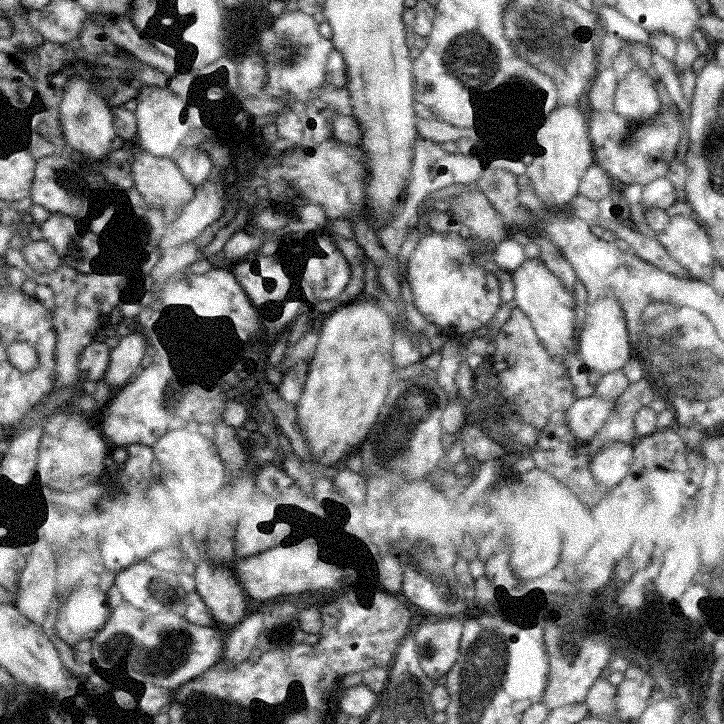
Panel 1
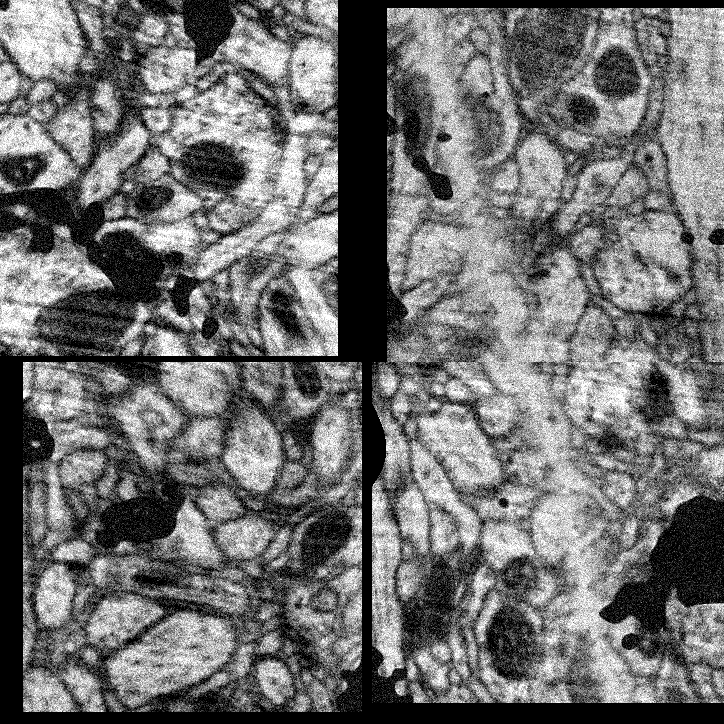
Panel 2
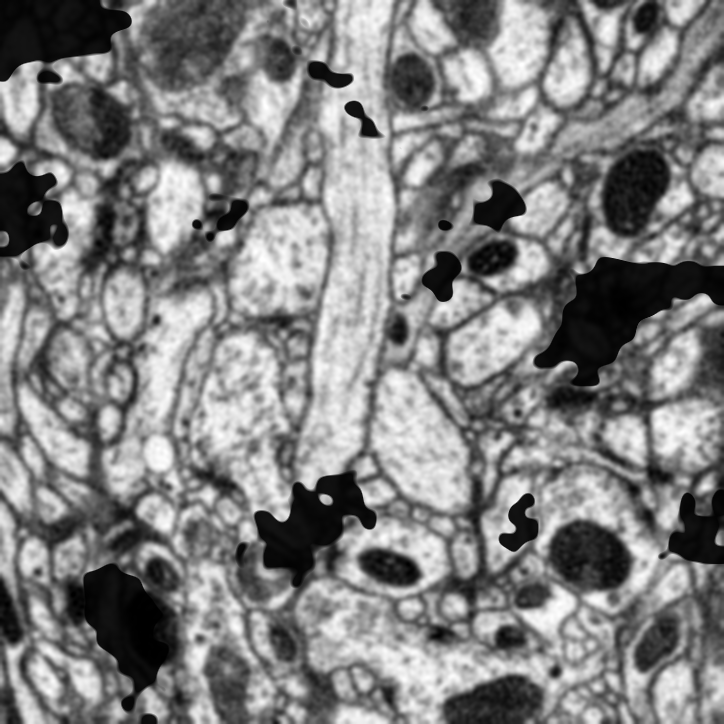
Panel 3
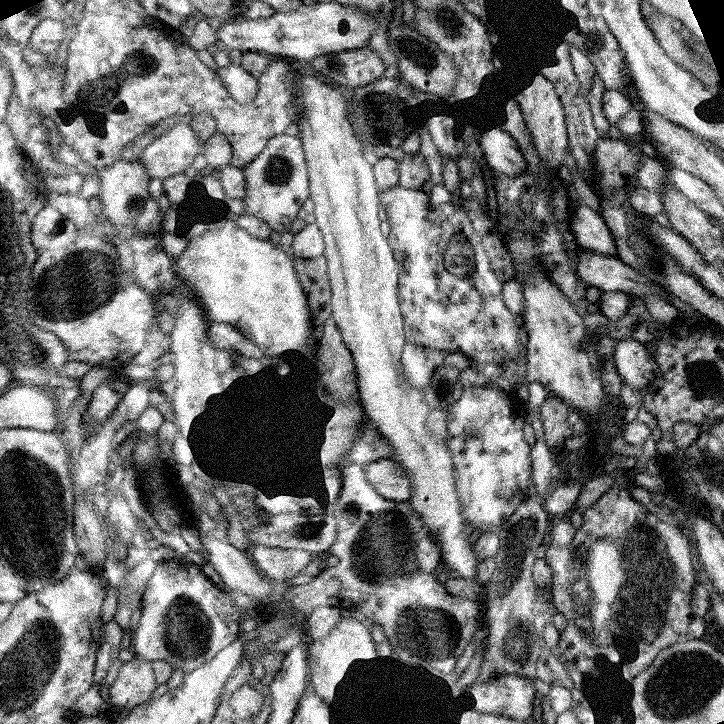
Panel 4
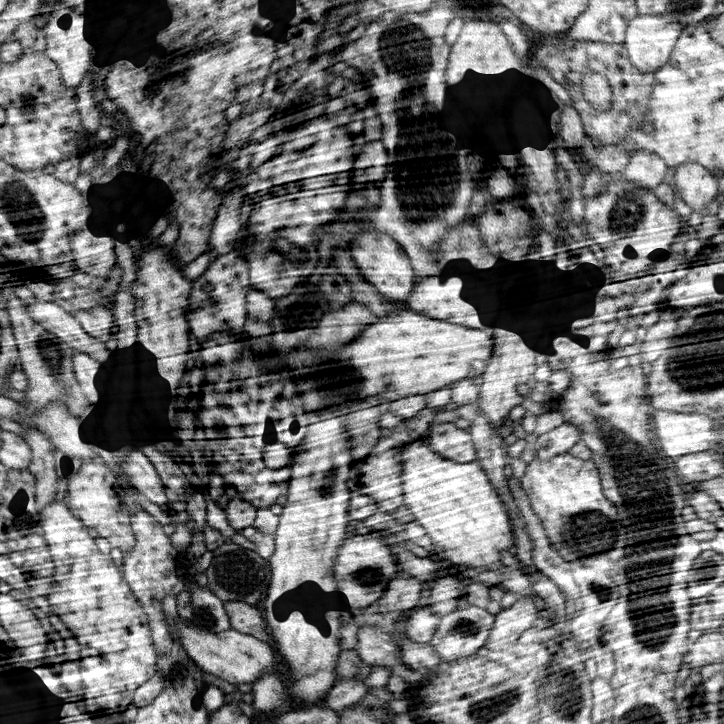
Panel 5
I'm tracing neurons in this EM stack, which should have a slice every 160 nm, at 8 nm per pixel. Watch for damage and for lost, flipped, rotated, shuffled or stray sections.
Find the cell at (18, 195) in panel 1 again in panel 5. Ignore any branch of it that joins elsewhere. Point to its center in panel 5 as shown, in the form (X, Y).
(696, 186)

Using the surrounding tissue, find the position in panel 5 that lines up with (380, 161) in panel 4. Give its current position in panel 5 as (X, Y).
(263, 543)

